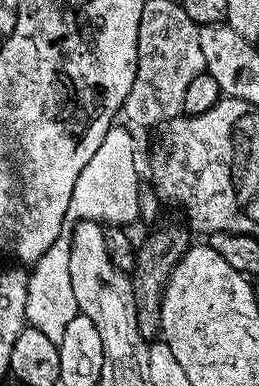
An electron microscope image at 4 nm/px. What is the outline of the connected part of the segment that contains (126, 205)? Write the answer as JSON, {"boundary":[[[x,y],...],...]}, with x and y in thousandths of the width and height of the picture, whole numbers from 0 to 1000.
{"boundary":[[[429,324],[402,363],[386,363],[378,399],[324,425],[324,446],[293,464],[270,521],[270,554],[293,560],[290,567],[475,591],[498,588],[498,575],[537,573],[529,477],[541,448],[517,422],[517,358],[483,324],[456,324]]]}

